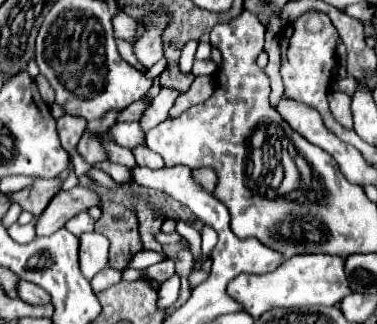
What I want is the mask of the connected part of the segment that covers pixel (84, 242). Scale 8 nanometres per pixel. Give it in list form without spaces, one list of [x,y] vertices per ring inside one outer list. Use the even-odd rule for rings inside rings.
[[[87,232],[79,236],[79,240],[79,268],[87,280],[93,280],[93,276],[107,266],[109,240],[97,232]]]

